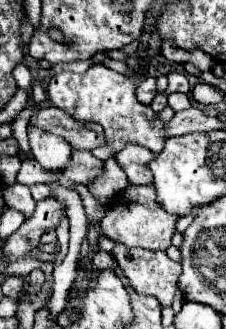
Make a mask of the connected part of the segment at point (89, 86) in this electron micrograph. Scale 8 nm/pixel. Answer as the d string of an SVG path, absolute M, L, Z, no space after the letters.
M92 65L86 73L60 73L52 77L48 85L48 97L54 107L70 113L72 117L80 121L94 121L104 127L106 143L112 145L116 151L120 151L126 143L136 143L152 153L162 151L168 135L162 135L164 123L156 117L156 113L148 107L138 103L136 99L136 87L134 83L126 77L120 75L118 71L112 71L104 65Z

